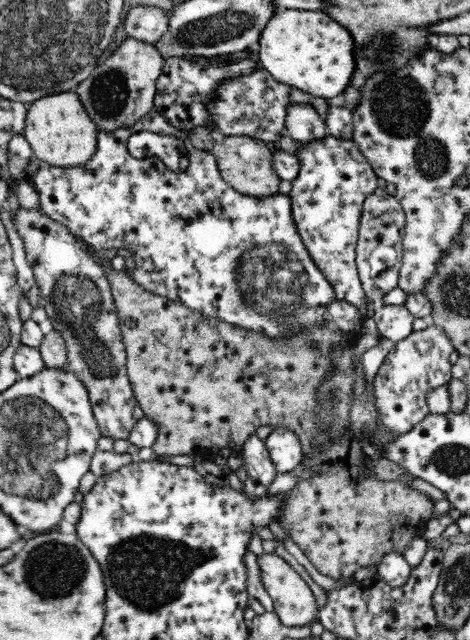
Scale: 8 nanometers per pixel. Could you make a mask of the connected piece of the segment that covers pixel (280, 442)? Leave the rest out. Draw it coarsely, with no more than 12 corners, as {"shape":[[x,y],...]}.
{"shape":[[275,427],[265,445],[279,473],[302,461],[294,431]]}

